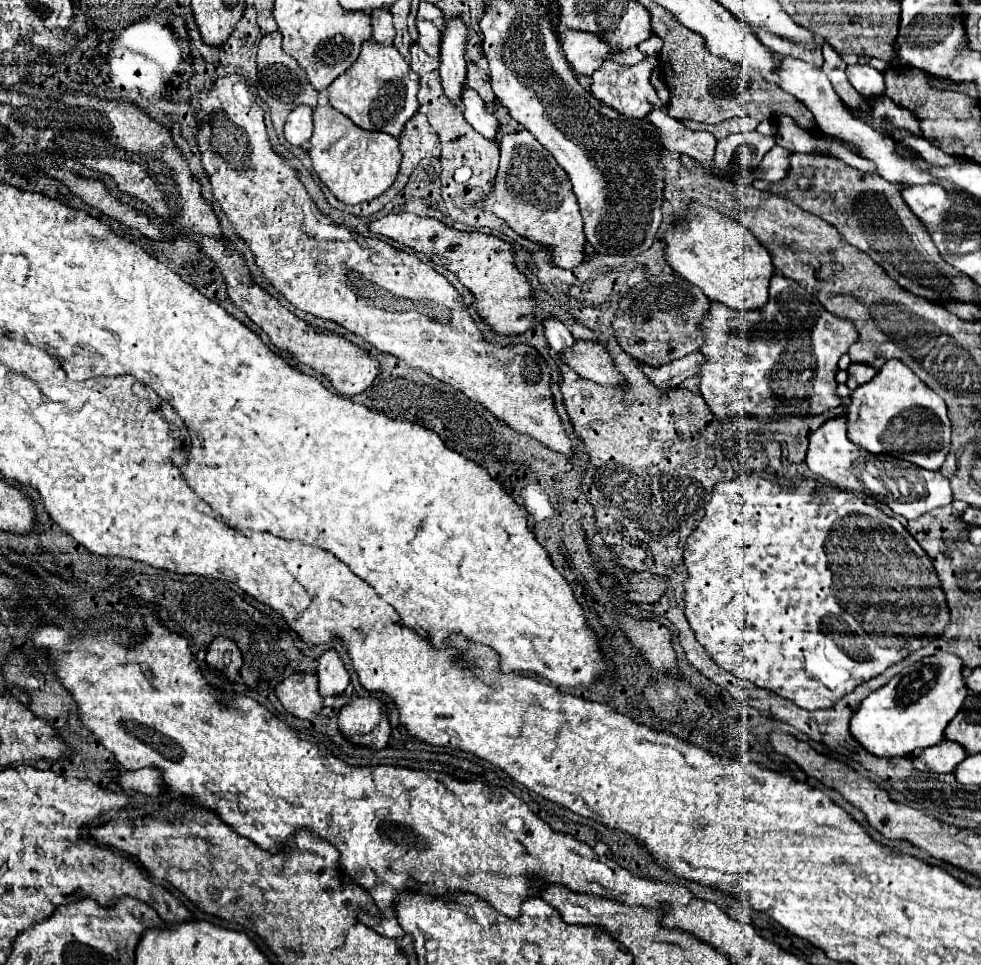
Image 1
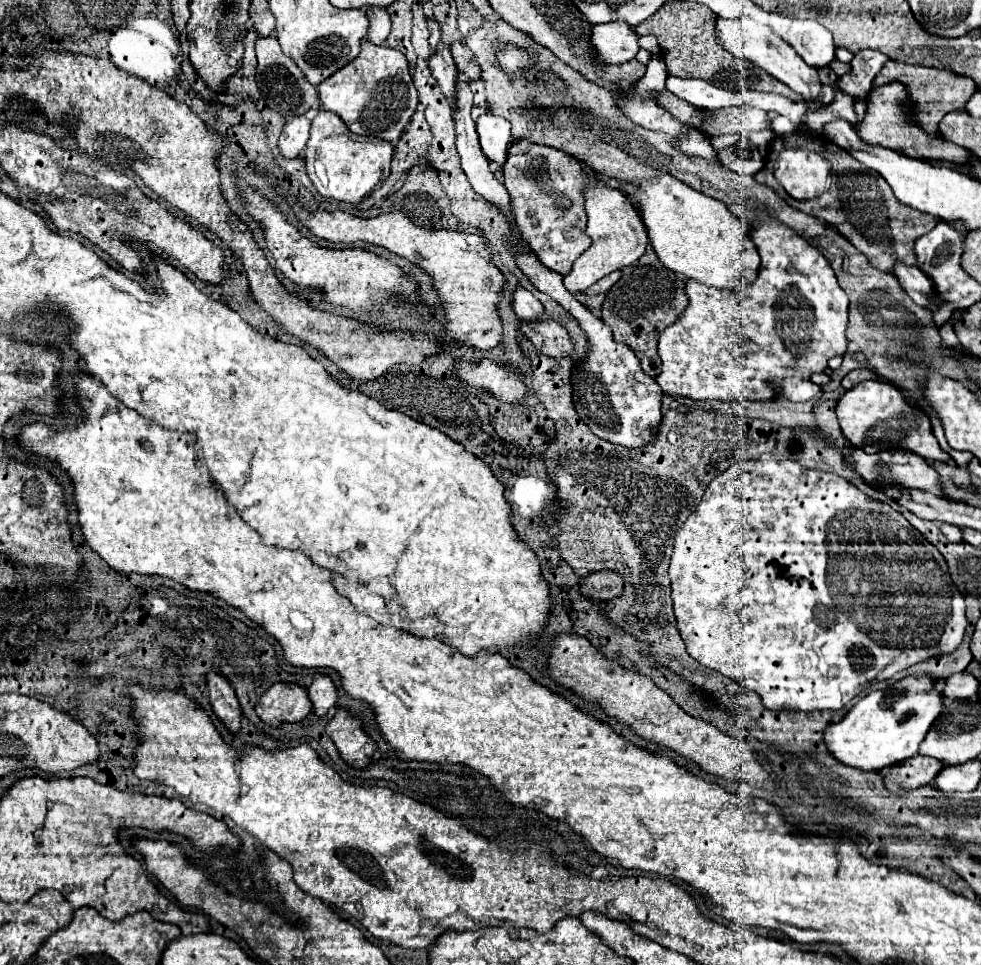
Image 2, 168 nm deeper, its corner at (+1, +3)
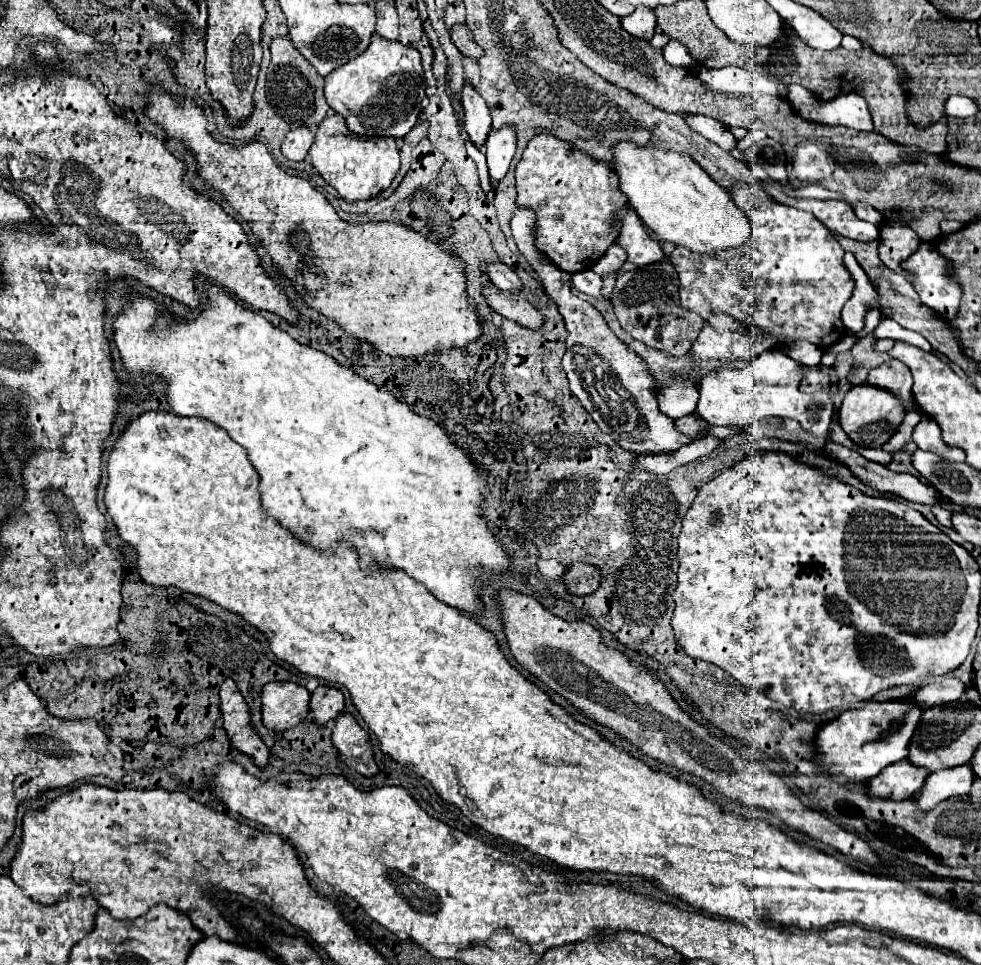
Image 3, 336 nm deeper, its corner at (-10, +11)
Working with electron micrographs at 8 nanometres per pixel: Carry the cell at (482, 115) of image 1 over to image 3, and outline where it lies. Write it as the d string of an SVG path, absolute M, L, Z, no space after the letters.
M503 127L497 131L493 129L489 133L485 147L487 147L485 157L487 157L489 177L493 183L499 183L509 171L509 163L515 155L515 149L517 149L517 137L511 127Z

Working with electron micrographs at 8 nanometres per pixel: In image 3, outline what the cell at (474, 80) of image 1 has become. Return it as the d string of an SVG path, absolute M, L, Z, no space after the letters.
M453 25L451 27L451 41L453 45L465 55L465 57L471 57L471 59L481 59L481 47L473 41L473 33L469 33L469 27L467 25Z

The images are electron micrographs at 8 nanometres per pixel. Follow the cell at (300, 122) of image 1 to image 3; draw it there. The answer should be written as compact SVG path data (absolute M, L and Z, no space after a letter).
M293 127L281 143L281 153L291 161L303 161L315 135L309 127Z

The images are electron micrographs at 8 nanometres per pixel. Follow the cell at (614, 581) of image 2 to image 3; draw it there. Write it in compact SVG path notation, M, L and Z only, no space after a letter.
M571 563L563 575L563 585L571 595L589 595L599 587L599 569L587 563Z

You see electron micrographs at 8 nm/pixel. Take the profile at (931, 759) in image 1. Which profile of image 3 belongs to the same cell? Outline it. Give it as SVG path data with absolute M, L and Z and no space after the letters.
M907 759L897 761L885 767L877 777L873 777L873 781L867 783L867 793L873 799L877 797L877 799L903 801L913 797L921 789L927 775L929 773L925 769L911 765Z

